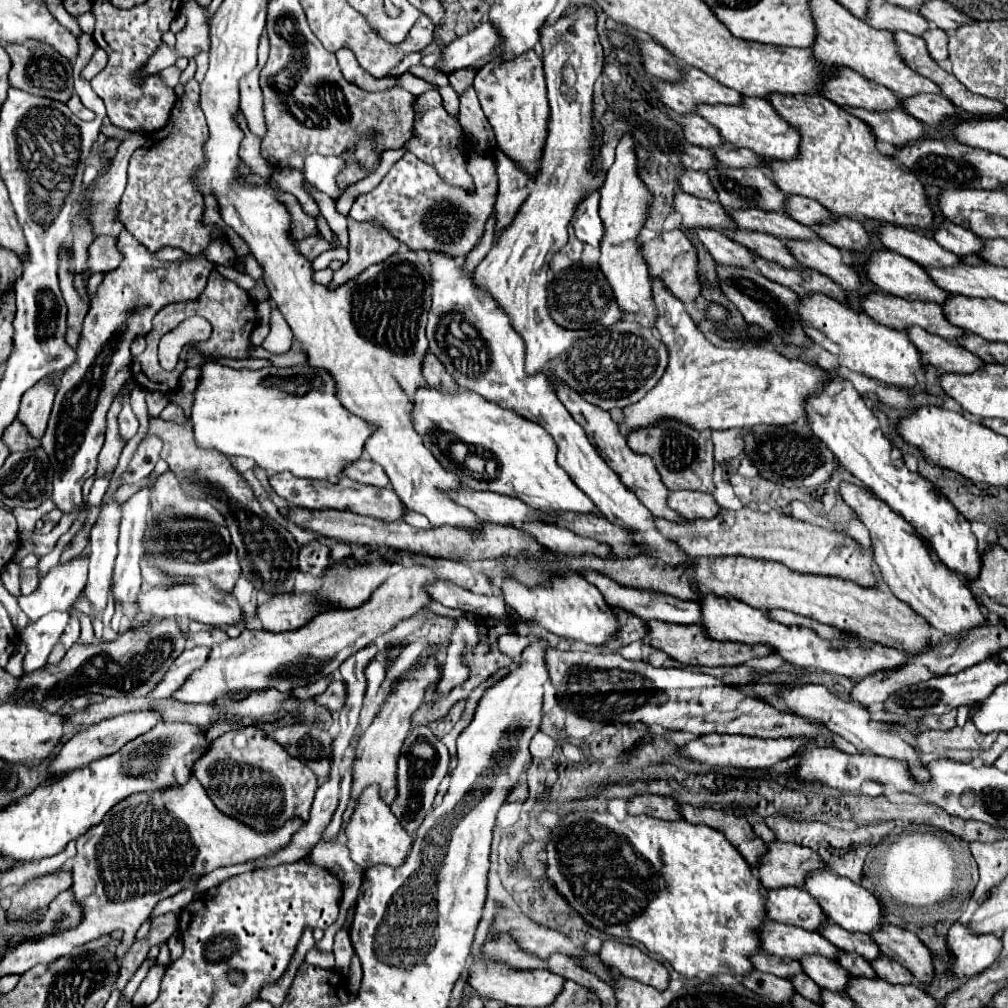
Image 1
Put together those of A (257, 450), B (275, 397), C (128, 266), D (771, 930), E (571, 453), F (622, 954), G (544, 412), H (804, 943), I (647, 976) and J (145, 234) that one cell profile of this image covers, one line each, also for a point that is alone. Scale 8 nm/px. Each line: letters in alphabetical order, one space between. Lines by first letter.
A B
C
D H
E G
F I
J

